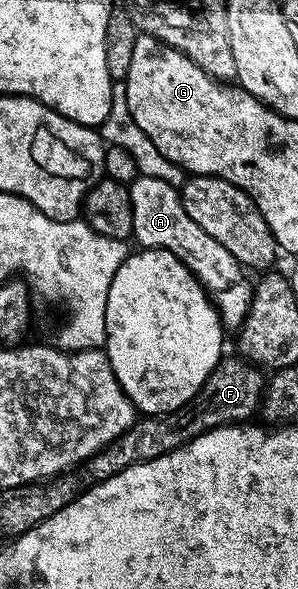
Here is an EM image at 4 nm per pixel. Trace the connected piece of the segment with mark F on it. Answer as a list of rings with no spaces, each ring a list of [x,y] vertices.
[[[221,358],[220,364],[212,370],[210,377],[206,377],[202,389],[198,389],[194,398],[179,411],[137,418],[136,424],[126,429],[122,437],[118,437],[87,460],[89,480],[108,479],[130,465],[142,465],[146,461],[154,461],[154,457],[162,457],[215,427],[226,427],[230,423],[251,420],[253,418],[251,415],[255,411],[257,414],[261,406],[266,375],[261,368],[249,363],[247,359],[235,358]]]

